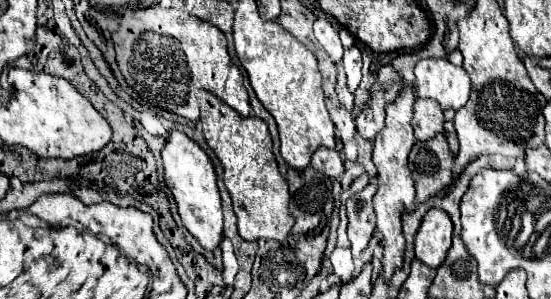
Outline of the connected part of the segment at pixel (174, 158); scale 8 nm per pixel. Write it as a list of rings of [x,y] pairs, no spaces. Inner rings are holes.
[[[171,130],[161,150],[161,160],[165,168],[165,184],[177,202],[183,226],[199,240],[205,250],[217,248],[223,238],[223,214],[217,190],[217,176],[209,156],[189,136],[179,130]]]

